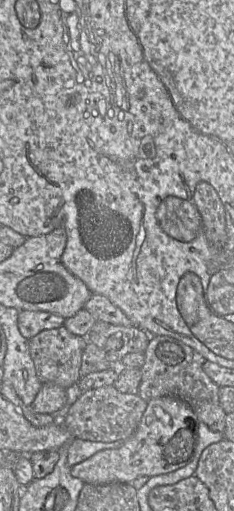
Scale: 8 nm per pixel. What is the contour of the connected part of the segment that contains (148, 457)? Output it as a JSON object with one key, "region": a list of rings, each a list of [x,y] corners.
{"region":[[[161,397],[147,402],[147,408],[134,434],[116,449],[98,451],[71,467],[71,475],[89,484],[128,482],[140,476],[167,474],[186,466],[198,444],[200,420],[192,408],[175,397]]]}

